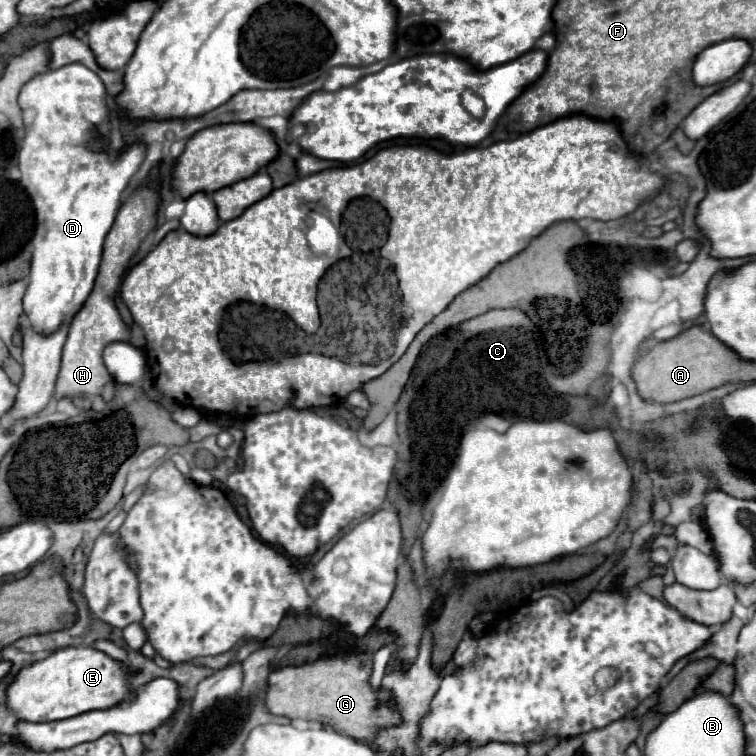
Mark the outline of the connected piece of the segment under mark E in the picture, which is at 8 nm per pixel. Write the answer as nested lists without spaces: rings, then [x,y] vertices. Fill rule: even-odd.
[[[58,648],[16,674],[16,680],[6,688],[6,708],[16,714],[16,720],[24,722],[52,722],[90,710],[112,708],[130,694],[124,684],[126,672],[128,668],[124,664],[96,648]]]

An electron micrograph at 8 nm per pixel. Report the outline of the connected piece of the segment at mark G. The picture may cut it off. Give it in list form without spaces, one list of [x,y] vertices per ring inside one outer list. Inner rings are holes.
[[[344,654],[322,658],[314,664],[288,666],[270,672],[266,690],[266,710],[274,716],[286,716],[290,720],[302,718],[308,722],[320,722],[334,728],[338,734],[372,740],[378,728],[396,724],[398,714],[386,708],[388,694],[382,690],[372,690],[368,684],[372,672],[372,660],[366,654]]]

